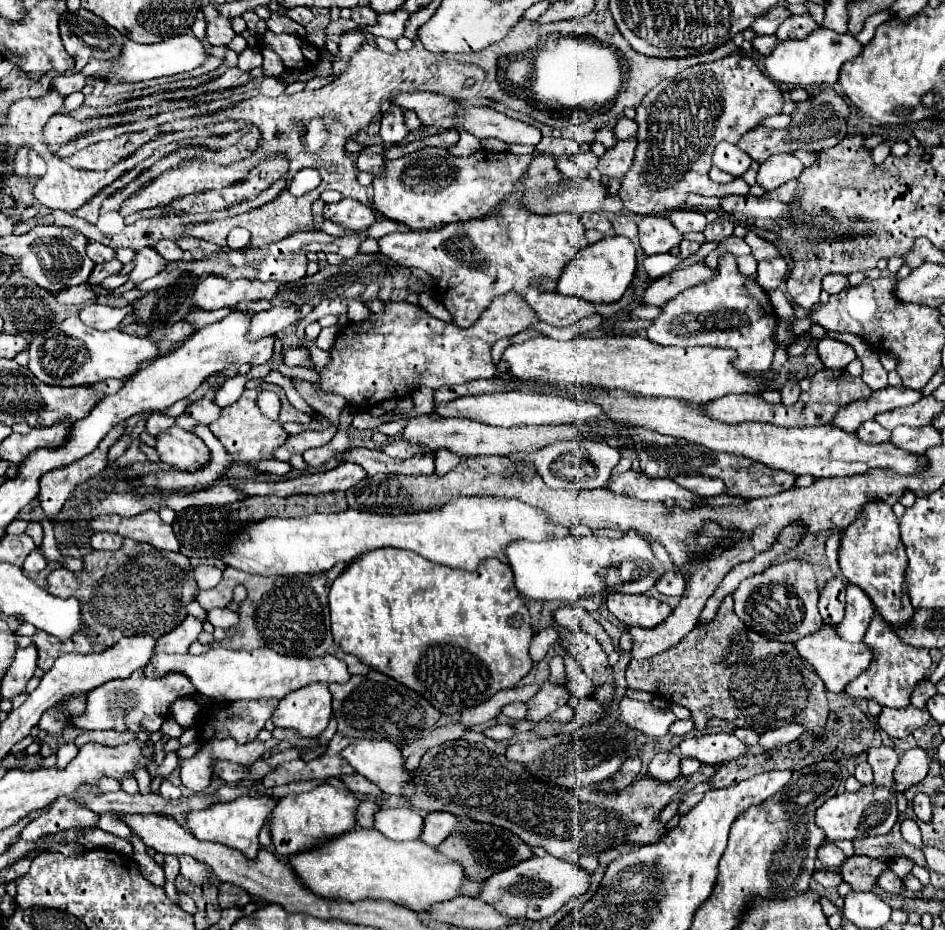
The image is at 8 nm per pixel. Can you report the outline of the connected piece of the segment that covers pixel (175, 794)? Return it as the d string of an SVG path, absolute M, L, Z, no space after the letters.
M166 779L166 783L162 783L162 787L160 787L160 795L164 799L180 799L182 797L182 791L172 781Z

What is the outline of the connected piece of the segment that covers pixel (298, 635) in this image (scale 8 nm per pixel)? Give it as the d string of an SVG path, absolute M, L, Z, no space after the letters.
M344 563L334 565L330 571L314 573L314 575L284 575L284 577L262 577L262 575L250 575L238 569L226 567L222 573L222 581L210 589L198 593L198 603L210 611L214 608L225 608L232 603L232 589L242 583L248 591L246 599L238 605L240 621L234 627L232 635L228 635L222 642L212 642L202 645L195 641L189 647L189 653L202 654L208 649L224 647L231 650L253 650L258 647L270 647L282 655L298 655L298 657L318 657L320 647L322 651L346 661L352 675L366 675L372 667L362 663L358 657L348 655L332 641L330 633L330 611L328 611L328 589L332 585L332 579L338 577L346 569Z

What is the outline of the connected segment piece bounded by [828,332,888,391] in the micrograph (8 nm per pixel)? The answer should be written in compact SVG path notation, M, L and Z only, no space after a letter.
M828 332L828 337L848 343L848 345L856 351L858 359L860 359L862 365L864 365L862 381L864 381L870 389L876 391L876 389L882 389L882 387L888 385L888 381L886 381L886 369L884 369L882 363L878 361L878 353L874 353L864 339L858 337L858 335L839 332Z

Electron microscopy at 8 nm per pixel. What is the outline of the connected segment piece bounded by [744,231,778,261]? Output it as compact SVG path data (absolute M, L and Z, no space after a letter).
M752 231L744 237L744 241L750 245L752 255L754 255L754 259L756 259L756 261L762 261L762 259L774 259L774 257L778 257L778 249L776 249L772 243L768 243L768 241L760 239L760 237L758 237L756 233L752 233Z

